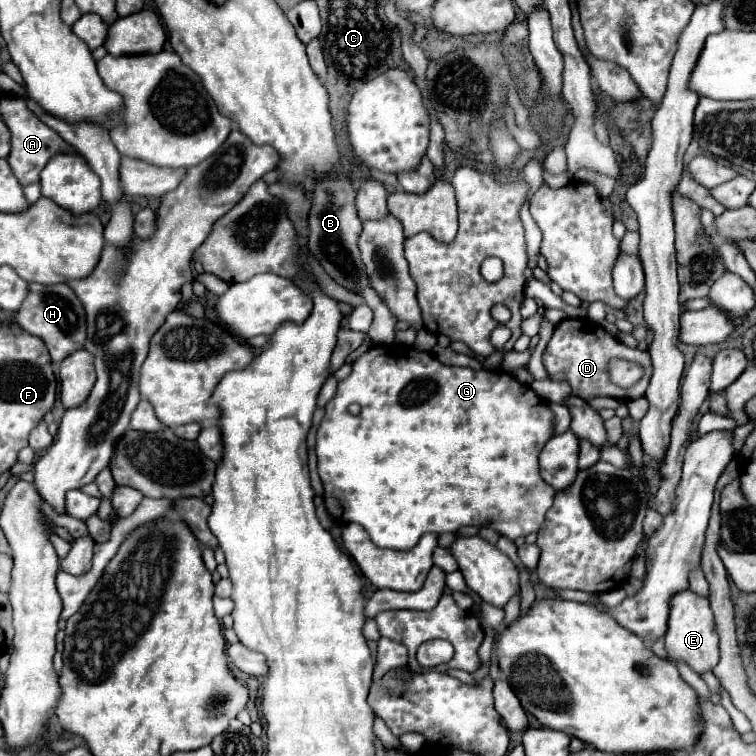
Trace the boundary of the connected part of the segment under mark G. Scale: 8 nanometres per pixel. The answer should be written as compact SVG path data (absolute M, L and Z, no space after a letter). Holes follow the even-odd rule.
M374 345L362 357L352 363L352 375L338 383L336 395L324 407L324 419L316 431L316 455L318 475L324 485L324 503L330 515L338 521L360 523L370 539L384 549L412 549L424 533L456 533L460 527L490 527L510 541L538 533L546 521L546 513L552 507L556 491L540 477L538 455L546 441L554 435L554 413L550 403L540 399L528 385L522 385L506 371L474 371L470 367L442 365L432 353L418 351L414 347L398 347L390 353L388 345ZM350 403L358 403L362 409L358 415L348 411Z

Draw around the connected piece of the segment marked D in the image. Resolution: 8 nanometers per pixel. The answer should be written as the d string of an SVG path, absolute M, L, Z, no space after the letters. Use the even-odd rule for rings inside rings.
M564 319L556 325L554 335L544 349L544 367L550 373L550 379L568 381L572 385L574 395L578 395L582 399L588 399L588 397L594 397L594 395L614 397L614 399L620 399L620 401L630 401L630 399L644 397L650 375L652 375L652 365L650 365L648 351L626 347L622 341L612 339L612 335L608 335L602 329L602 325L592 323L590 319ZM614 357L622 357L624 361L636 361L644 369L644 377L628 389L620 389L618 385L612 385L612 381L608 377L608 365Z

